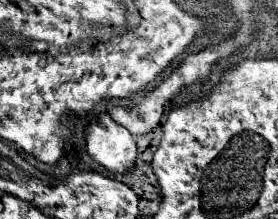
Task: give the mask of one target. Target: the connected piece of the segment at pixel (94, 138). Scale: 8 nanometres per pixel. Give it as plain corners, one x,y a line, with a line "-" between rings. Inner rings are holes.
108,113
100,115
100,127
92,123
86,131
88,153
110,173
132,173
138,157
138,145
132,135
110,119

